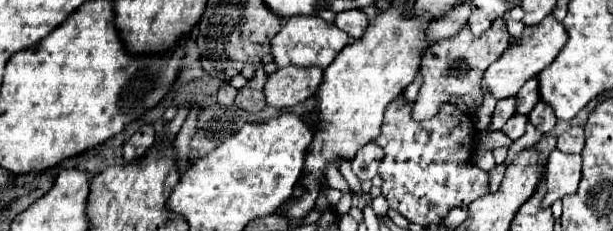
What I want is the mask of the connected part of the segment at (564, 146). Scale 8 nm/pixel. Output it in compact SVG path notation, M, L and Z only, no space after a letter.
M571 127L569 131L557 137L557 149L563 153L581 153L583 143L585 143L585 137L581 127Z

